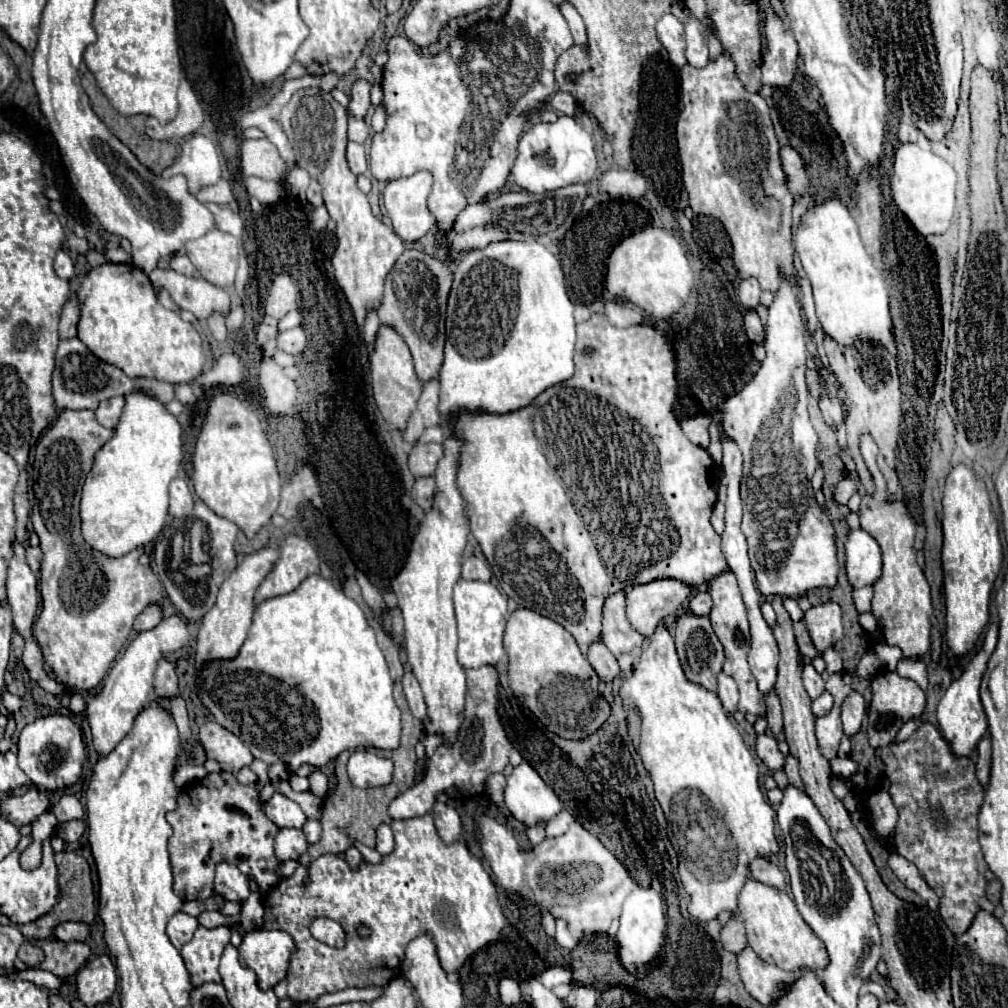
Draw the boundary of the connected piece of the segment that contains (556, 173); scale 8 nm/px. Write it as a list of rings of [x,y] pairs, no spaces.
[[[559,115],[555,123],[531,125],[517,145],[517,161],[511,169],[515,183],[529,193],[555,191],[575,183],[589,183],[597,175],[597,157],[591,133],[569,115]]]

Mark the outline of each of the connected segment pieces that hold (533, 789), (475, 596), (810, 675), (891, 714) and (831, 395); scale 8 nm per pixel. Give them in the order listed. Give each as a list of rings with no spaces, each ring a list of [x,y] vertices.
[[[527,761],[517,765],[507,777],[505,805],[515,819],[527,825],[545,823],[563,809],[563,803],[555,791]]]
[[[459,579],[453,587],[453,603],[457,615],[457,631],[459,631],[459,649],[457,657],[463,667],[481,667],[481,665],[497,665],[503,655],[503,629],[509,619],[507,597],[489,581],[465,581]]]
[[[805,665],[803,667],[803,685],[805,685],[805,689],[807,689],[811,699],[817,699],[821,693],[825,693],[825,681],[813,669],[813,665]]]
[[[891,671],[877,673],[871,679],[871,693],[873,693],[873,699],[867,713],[869,715],[867,737],[869,737],[869,743],[873,743],[873,747],[883,747],[883,743],[891,743],[905,721],[923,715],[923,709],[925,709],[923,689],[915,681],[903,679],[897,673],[891,673]]]
[[[823,369],[823,373],[821,373],[823,377],[827,377],[827,389],[823,387],[821,389],[821,413],[823,413],[823,417],[825,417],[825,421],[829,423],[829,425],[841,425],[841,421],[845,419],[843,417],[843,405],[839,403],[839,399],[837,399],[837,387],[835,387],[835,383],[837,383],[837,379],[833,377],[833,375],[829,375],[825,369]]]

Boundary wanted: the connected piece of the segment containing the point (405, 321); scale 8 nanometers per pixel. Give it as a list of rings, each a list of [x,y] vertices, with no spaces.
[[[417,249],[405,251],[385,281],[383,305],[377,311],[381,325],[393,327],[411,349],[415,371],[421,381],[431,381],[439,375],[445,345],[445,309],[453,283],[453,269],[447,261],[425,255]]]

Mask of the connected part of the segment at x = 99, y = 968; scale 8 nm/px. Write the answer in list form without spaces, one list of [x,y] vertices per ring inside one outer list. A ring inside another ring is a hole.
[[[99,955],[93,961],[87,961],[85,967],[77,973],[75,991],[83,1005],[99,1005],[107,1001],[117,987],[117,973],[111,957]]]

